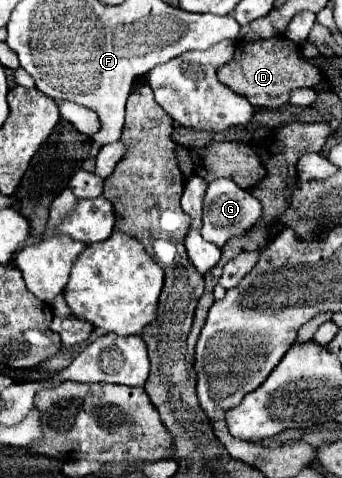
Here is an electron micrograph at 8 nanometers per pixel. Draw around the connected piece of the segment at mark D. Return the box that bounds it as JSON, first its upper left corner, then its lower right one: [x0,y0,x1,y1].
[219,37,321,109]

